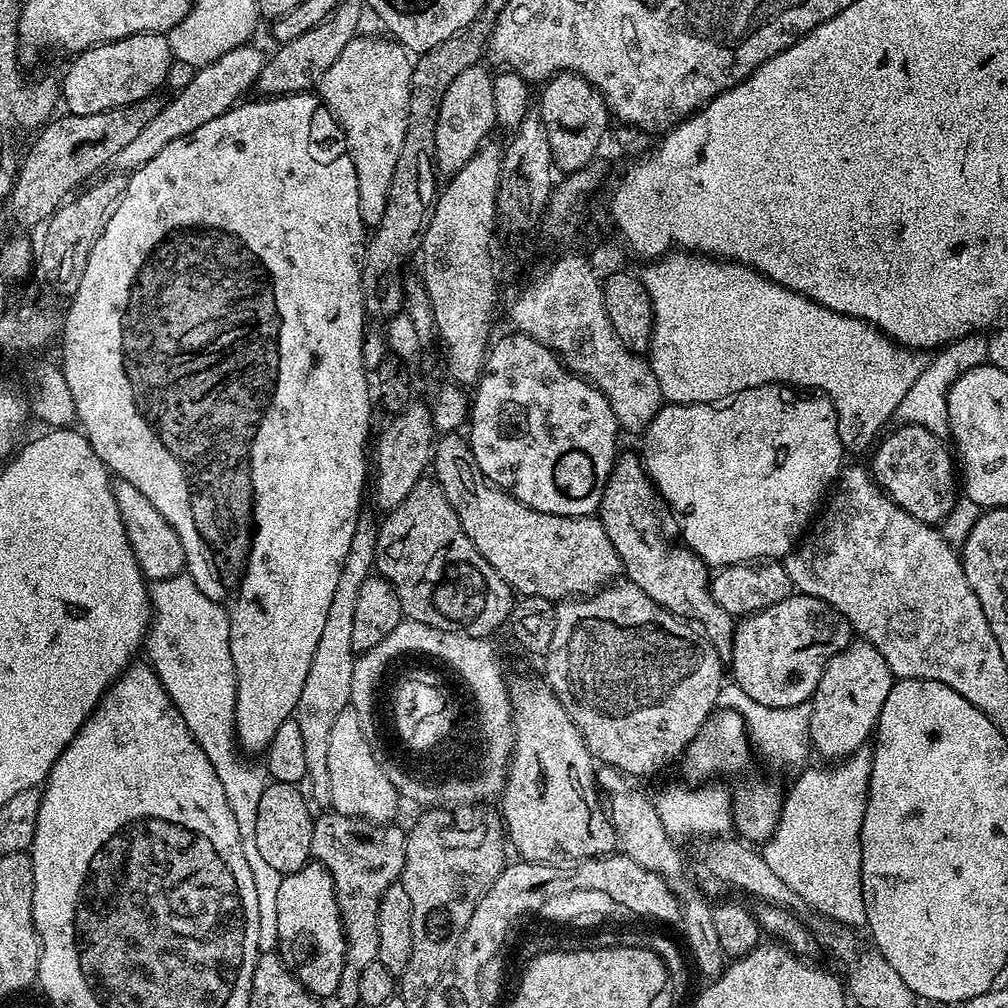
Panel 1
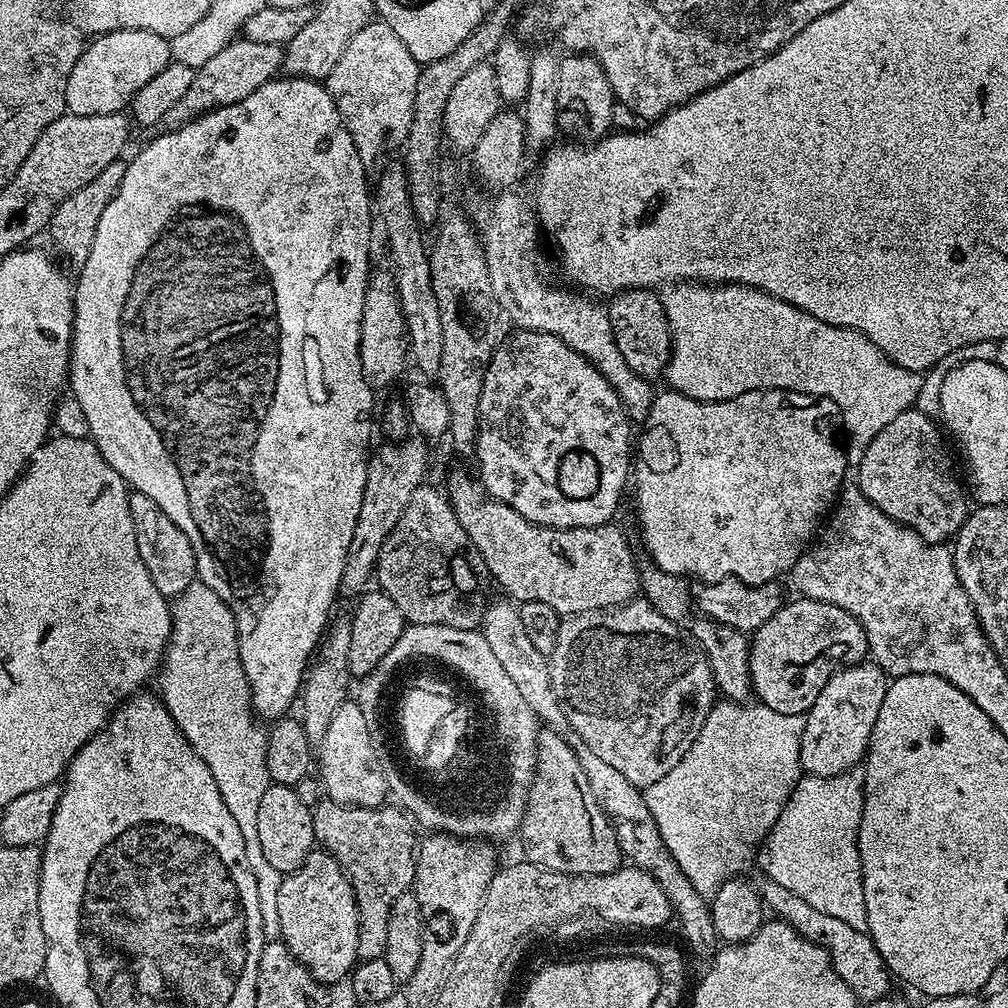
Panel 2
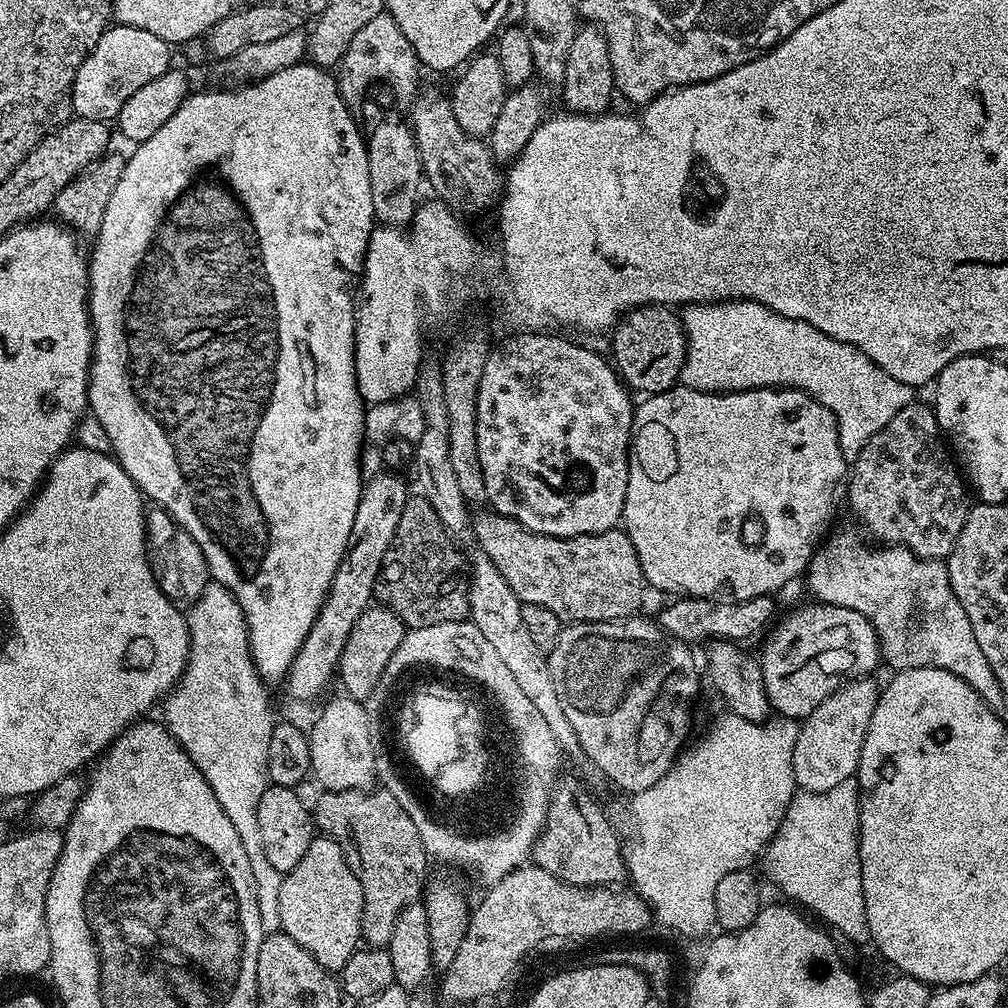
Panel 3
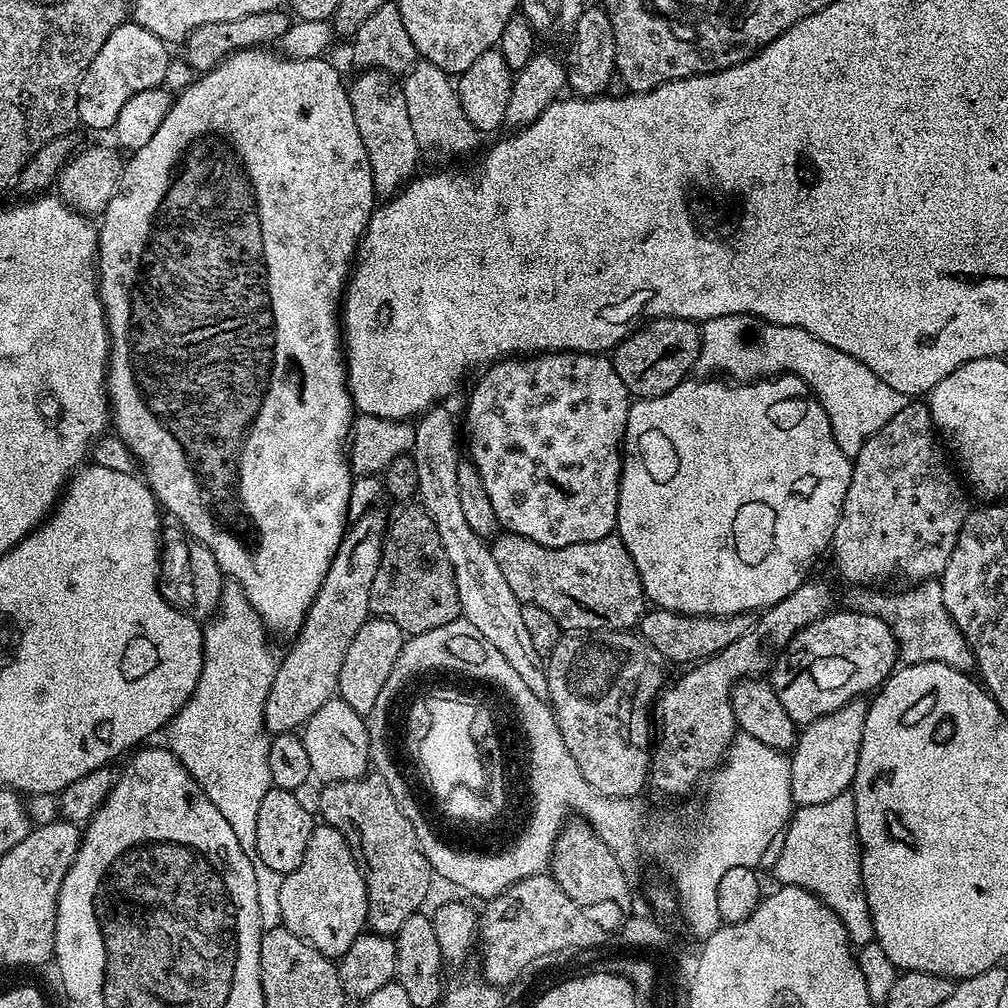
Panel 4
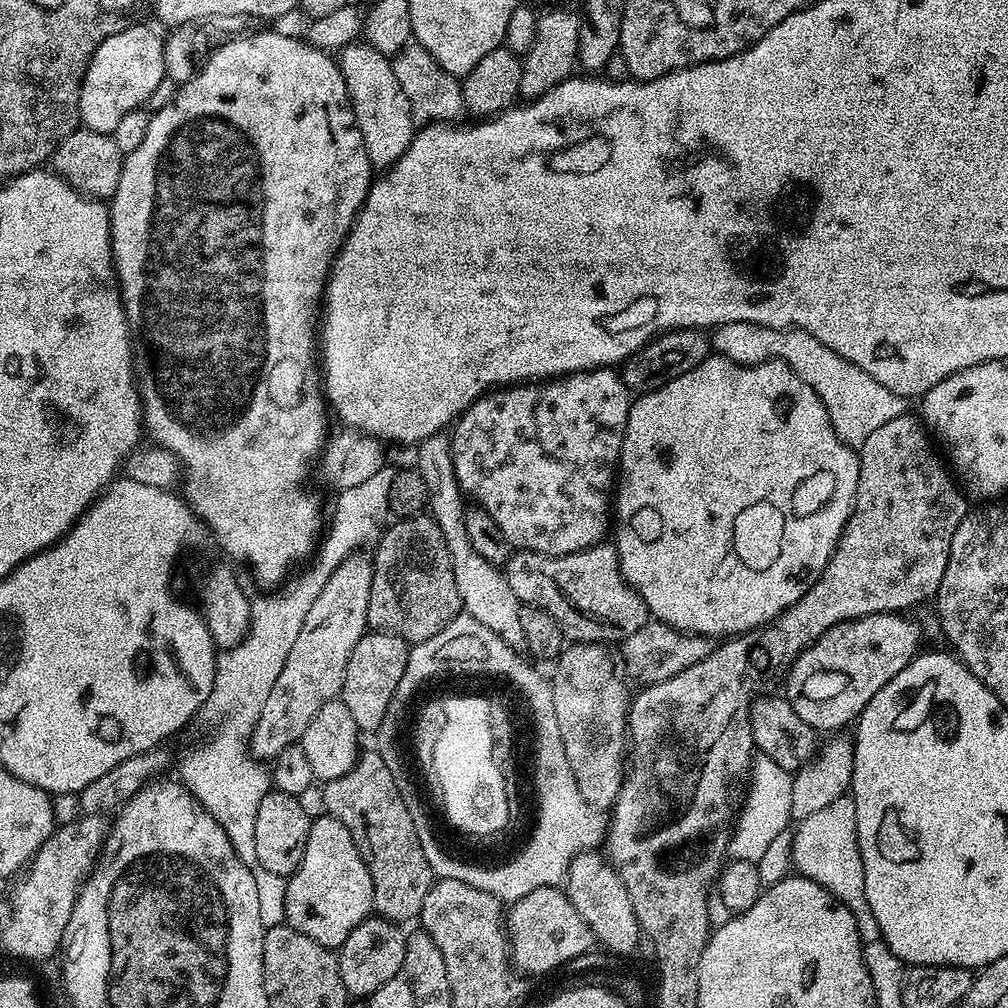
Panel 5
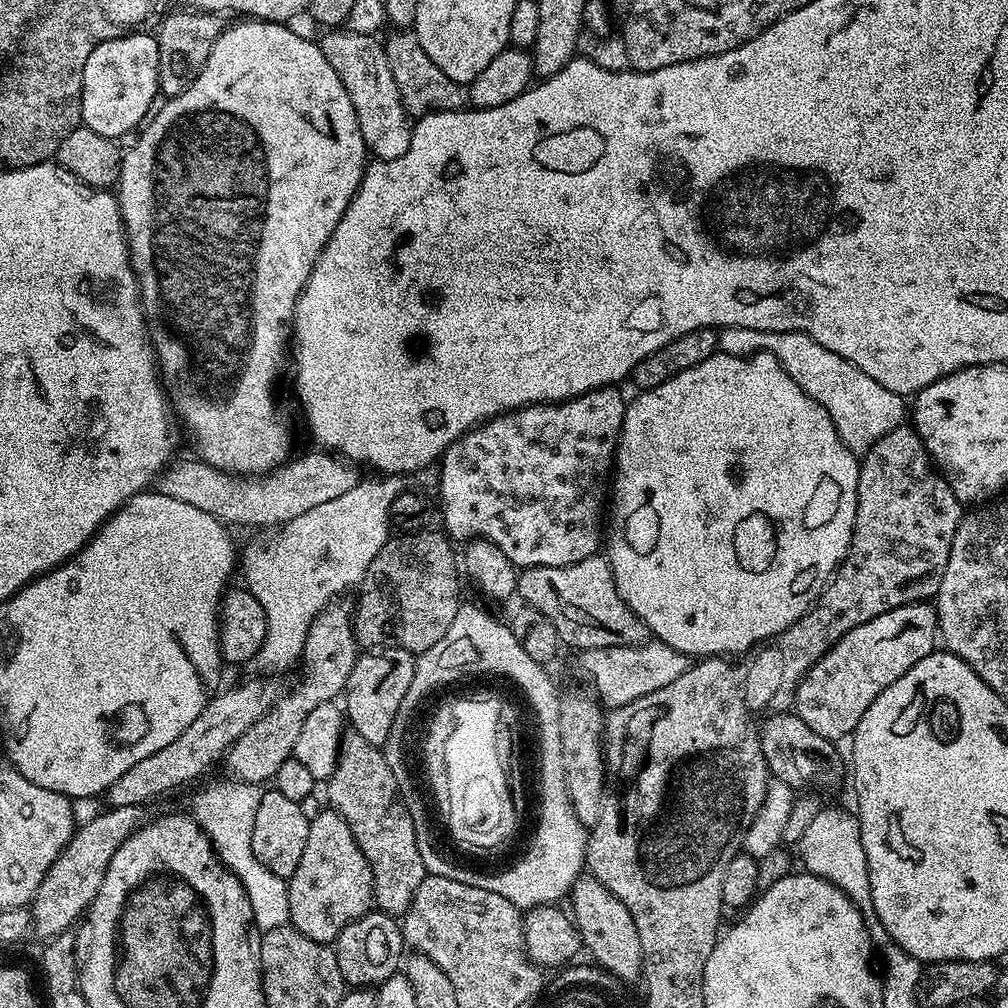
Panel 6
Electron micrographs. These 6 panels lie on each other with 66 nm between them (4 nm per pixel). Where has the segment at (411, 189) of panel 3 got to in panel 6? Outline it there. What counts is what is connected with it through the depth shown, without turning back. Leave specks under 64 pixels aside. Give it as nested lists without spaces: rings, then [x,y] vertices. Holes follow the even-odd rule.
[[[328,30],[318,40],[322,54],[326,54],[326,62],[334,66],[334,74],[338,74],[342,86],[346,86],[346,94],[350,94],[350,102],[354,102],[354,114],[358,114],[358,126],[362,130],[364,147],[377,160],[393,160],[402,158],[412,141],[413,121],[408,115],[402,94],[398,94],[398,82],[394,82],[394,73],[390,70],[390,62],[386,62],[384,45],[376,36],[367,36],[347,30]]]

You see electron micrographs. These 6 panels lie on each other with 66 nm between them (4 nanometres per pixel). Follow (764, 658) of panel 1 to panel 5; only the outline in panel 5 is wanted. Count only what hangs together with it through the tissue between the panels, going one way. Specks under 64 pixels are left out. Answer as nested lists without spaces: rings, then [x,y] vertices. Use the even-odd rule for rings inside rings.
[[[883,612],[882,614],[870,614],[857,620],[847,620],[822,634],[809,646],[805,652],[800,653],[791,668],[786,673],[788,679],[788,692],[786,699],[790,706],[794,706],[794,714],[806,722],[806,726],[816,729],[817,733],[835,733],[835,728],[844,728],[853,723],[859,717],[862,709],[921,651],[920,628],[909,617],[894,612]]]

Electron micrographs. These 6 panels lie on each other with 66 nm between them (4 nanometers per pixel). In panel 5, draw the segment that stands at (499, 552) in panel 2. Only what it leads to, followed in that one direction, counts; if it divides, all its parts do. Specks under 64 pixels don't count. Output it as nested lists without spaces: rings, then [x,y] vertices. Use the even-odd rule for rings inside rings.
[[[601,542],[581,552],[561,556],[516,550],[508,557],[506,575],[510,590],[514,590],[521,605],[546,610],[546,614],[550,614],[560,623],[560,628],[569,641],[585,644],[609,642],[608,640],[623,642],[627,636],[642,630],[642,626],[650,623],[646,602],[628,585],[622,574],[615,543]]]

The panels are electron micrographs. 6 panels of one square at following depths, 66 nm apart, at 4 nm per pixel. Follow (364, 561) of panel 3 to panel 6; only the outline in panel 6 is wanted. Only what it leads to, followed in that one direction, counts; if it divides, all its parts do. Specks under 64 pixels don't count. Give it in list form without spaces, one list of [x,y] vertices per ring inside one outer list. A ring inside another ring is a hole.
[[[333,602],[326,605],[314,618],[304,643],[302,665],[304,677],[300,684],[296,684],[288,693],[277,695],[272,709],[254,722],[238,742],[234,742],[226,753],[228,768],[237,780],[244,780],[247,784],[267,785],[278,774],[278,766],[282,762],[293,759],[294,742],[298,742],[298,733],[306,723],[310,710],[322,706],[322,702],[336,700],[348,685],[350,670],[354,666],[358,655],[356,635],[352,629],[353,605]]]

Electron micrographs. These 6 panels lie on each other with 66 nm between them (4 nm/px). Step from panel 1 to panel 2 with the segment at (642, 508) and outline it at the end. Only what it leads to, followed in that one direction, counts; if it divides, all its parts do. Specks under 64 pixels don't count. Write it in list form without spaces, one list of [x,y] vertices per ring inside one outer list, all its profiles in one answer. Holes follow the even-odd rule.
[[[648,562],[640,568],[640,592],[643,599],[658,610],[658,614],[662,614],[666,618],[670,618],[670,622],[684,626],[690,633],[693,640],[700,645],[700,649],[706,654],[706,658],[710,662],[710,670],[712,677],[716,683],[717,693],[725,700],[734,700],[744,702],[753,695],[752,679],[750,678],[750,660],[748,658],[748,649],[750,640],[745,633],[726,626],[717,620],[707,618],[699,618],[700,620],[692,620],[687,624],[687,620],[694,613],[694,592],[688,589],[689,581],[682,576],[674,574],[666,574],[666,570],[657,568],[655,564]]]

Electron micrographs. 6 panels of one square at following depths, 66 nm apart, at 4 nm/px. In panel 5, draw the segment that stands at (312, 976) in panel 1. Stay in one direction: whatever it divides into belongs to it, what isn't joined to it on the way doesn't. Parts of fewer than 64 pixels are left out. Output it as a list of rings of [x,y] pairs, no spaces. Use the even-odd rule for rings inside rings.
[[[327,814],[317,815],[306,838],[306,854],[294,874],[284,885],[286,914],[284,919],[294,930],[314,938],[327,948],[338,950],[350,930],[373,915],[374,882],[370,878],[368,864],[362,858],[354,838],[338,818]]]

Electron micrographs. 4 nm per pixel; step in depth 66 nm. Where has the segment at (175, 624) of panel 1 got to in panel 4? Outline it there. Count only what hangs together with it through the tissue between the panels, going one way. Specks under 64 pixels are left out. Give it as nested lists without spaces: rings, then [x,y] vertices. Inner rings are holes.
[[[225,583],[222,597],[222,611],[213,615],[203,625],[204,633],[204,665],[198,678],[198,686],[194,694],[184,703],[182,710],[169,724],[167,747],[186,766],[186,770],[202,786],[206,798],[218,806],[222,818],[230,822],[230,830],[238,837],[238,842],[250,858],[254,866],[254,874],[258,882],[258,906],[260,922],[265,929],[281,927],[280,915],[282,906],[278,906],[278,890],[282,879],[281,873],[270,870],[258,858],[258,806],[262,806],[262,798],[272,788],[270,778],[270,758],[268,757],[269,733],[264,726],[264,707],[266,694],[270,694],[270,686],[274,682],[278,656],[272,653],[270,633],[264,627],[264,620],[256,613],[254,606],[245,600],[239,584]]]

